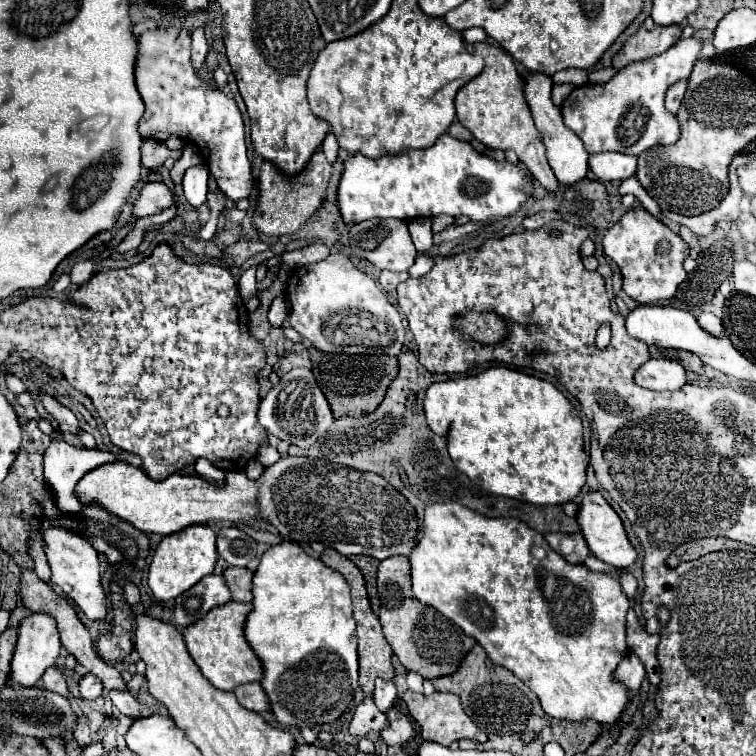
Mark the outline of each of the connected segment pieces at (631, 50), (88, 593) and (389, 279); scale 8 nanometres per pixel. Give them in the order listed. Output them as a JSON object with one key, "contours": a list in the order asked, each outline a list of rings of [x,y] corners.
{"contours":[[[[648,18],[614,58],[614,68],[624,68],[636,60],[646,60],[666,52],[678,40],[680,30],[680,26],[658,26]]],[[[48,528],[42,534],[42,546],[52,570],[52,582],[62,588],[62,592],[72,598],[90,620],[106,618],[106,594],[100,584],[98,552],[76,532],[66,528]]],[[[384,270],[384,272],[380,274],[380,284],[382,284],[382,288],[384,288],[386,292],[394,292],[396,286],[398,286],[400,282],[404,282],[406,278],[408,278],[408,272],[388,272],[388,270]]]]}

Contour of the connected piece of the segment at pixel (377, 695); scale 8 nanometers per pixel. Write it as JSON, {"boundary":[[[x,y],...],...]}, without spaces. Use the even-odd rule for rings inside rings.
{"boundary":[[[376,680],[376,688],[374,688],[374,702],[376,706],[386,712],[388,708],[392,708],[396,704],[396,686],[394,682],[386,682],[386,680]]]}

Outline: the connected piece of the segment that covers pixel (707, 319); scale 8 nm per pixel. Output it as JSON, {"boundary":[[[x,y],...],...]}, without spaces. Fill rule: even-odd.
{"boundary":[[[702,312],[698,318],[698,324],[702,330],[710,332],[710,336],[724,336],[724,328],[722,328],[722,320],[710,312]]]}

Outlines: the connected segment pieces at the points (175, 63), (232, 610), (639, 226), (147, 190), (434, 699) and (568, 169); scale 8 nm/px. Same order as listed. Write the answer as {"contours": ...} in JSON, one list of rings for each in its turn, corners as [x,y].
{"contours":[[[[181,27],[171,28],[180,30],[148,30],[136,38],[138,54],[134,80],[146,106],[144,116],[138,122],[138,132],[142,138],[152,140],[166,140],[172,134],[180,134],[180,138],[198,148],[204,162],[210,166],[218,188],[230,200],[248,198],[254,176],[246,154],[242,114],[236,102],[222,90],[196,76],[190,64],[190,34]]],[[[230,600],[228,604],[212,608],[202,620],[182,630],[190,656],[200,666],[202,674],[220,690],[234,690],[240,684],[258,682],[262,678],[262,664],[244,638],[244,622],[250,610],[252,604],[238,604]]],[[[642,206],[630,208],[606,230],[602,248],[604,254],[618,264],[624,276],[624,292],[640,304],[658,304],[660,300],[674,298],[680,282],[686,278],[682,262],[690,254],[688,244]]],[[[148,182],[142,190],[140,196],[134,200],[132,212],[136,218],[144,218],[150,214],[158,214],[166,208],[170,208],[174,202],[174,194],[164,182]]],[[[408,690],[402,700],[408,706],[408,714],[420,726],[422,738],[434,740],[442,746],[450,746],[454,740],[460,740],[460,738],[470,738],[470,740],[476,740],[476,742],[486,742],[488,740],[488,736],[482,730],[478,730],[476,724],[466,716],[466,712],[460,706],[460,698],[456,694],[434,692],[432,696],[422,696],[422,694],[416,694],[416,692]]],[[[530,72],[530,74],[522,76],[522,82],[524,82],[524,98],[532,110],[532,118],[536,122],[536,128],[540,130],[540,134],[544,138],[546,158],[548,158],[550,168],[554,170],[556,178],[566,186],[580,182],[582,178],[586,178],[586,172],[588,172],[588,152],[586,152],[582,140],[574,132],[570,132],[570,128],[564,126],[560,110],[552,104],[552,98],[550,98],[552,84],[554,84],[552,78],[546,74]]]]}

